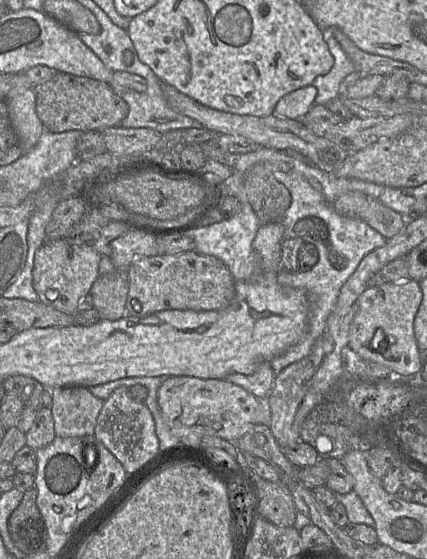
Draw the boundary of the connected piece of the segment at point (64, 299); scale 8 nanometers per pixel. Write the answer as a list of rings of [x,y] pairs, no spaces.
[[[65,238],[42,244],[35,253],[32,271],[39,301],[67,314],[75,314],[79,302],[89,294],[99,277],[100,256],[92,244],[72,243]]]

